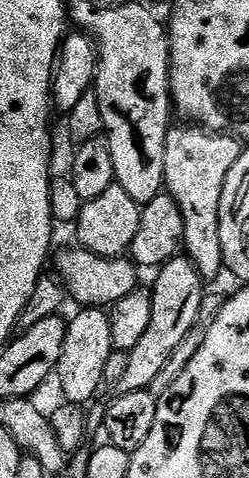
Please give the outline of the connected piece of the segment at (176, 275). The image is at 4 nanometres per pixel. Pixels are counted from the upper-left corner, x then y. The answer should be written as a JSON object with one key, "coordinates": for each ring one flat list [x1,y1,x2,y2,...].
{"coordinates":[[177,255,170,258,166,264,159,266,156,275,156,282,151,282,150,285,154,299,150,324,142,334,142,340,127,354,130,364,120,380,118,386,120,393,151,390,155,377,162,372,162,367,166,367,166,362,170,359,170,355,174,355,182,339,186,339,190,327,194,327,194,323,198,321,198,311,202,311,206,278,200,274,198,267,188,256]]}

